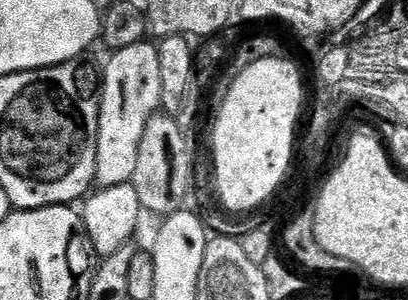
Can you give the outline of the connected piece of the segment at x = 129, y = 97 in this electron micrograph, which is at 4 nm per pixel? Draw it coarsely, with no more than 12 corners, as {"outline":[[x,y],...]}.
{"outline":[[129,44],[101,70],[100,187],[126,186],[163,100],[159,48]]}

